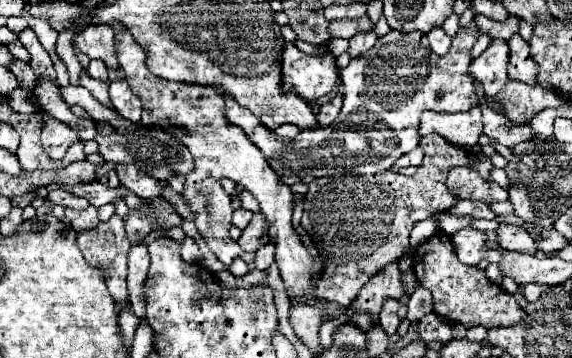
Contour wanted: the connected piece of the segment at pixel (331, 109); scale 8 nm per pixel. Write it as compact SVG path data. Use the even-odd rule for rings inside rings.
M336 94L332 102L320 106L320 112L318 112L318 124L320 126L330 126L336 120L336 116L338 116L338 112L342 108L342 100L344 100L342 94Z

